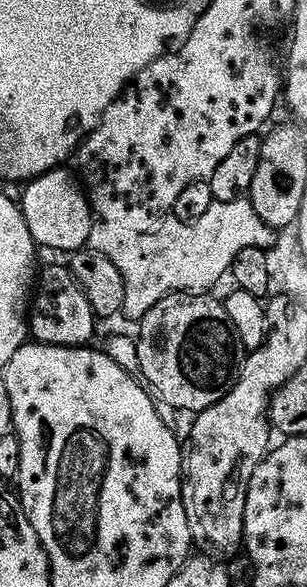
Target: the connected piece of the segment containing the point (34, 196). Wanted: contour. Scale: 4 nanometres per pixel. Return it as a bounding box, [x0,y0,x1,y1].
[19,168,95,252]

